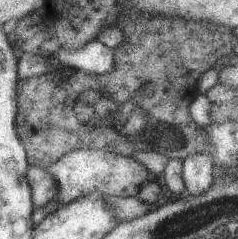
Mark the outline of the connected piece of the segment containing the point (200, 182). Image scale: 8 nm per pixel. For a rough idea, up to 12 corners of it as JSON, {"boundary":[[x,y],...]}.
{"boundary":[[208,153],[183,161],[182,177],[190,195],[215,182]]}

